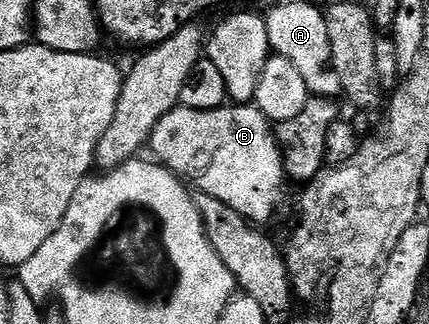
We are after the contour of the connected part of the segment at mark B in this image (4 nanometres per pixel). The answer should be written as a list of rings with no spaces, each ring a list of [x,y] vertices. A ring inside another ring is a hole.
[[[227,104],[216,108],[215,110],[201,110],[200,108],[188,108],[187,106],[178,105],[172,108],[172,112],[168,112],[168,116],[164,116],[164,120],[160,120],[160,124],[156,124],[156,128],[152,132],[148,143],[148,150],[151,150],[153,157],[157,159],[161,165],[167,170],[171,170],[173,174],[178,175],[183,183],[189,184],[198,194],[207,194],[208,196],[216,196],[216,200],[220,200],[224,204],[228,204],[228,208],[232,208],[232,212],[236,212],[245,218],[247,223],[262,224],[258,222],[270,222],[274,218],[274,213],[282,206],[282,201],[286,198],[285,186],[288,186],[286,169],[284,168],[284,160],[282,153],[278,147],[278,141],[274,139],[274,130],[269,118],[264,116],[264,112],[260,112],[257,106],[253,104]]]

